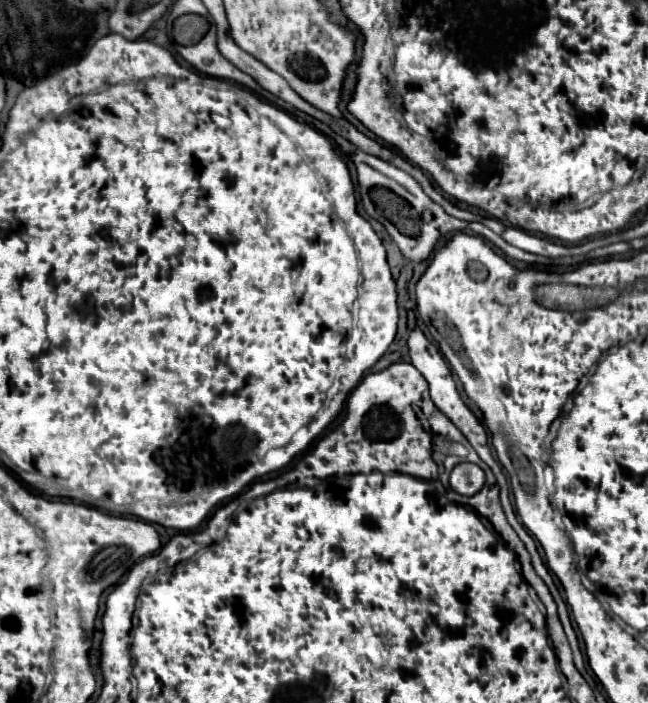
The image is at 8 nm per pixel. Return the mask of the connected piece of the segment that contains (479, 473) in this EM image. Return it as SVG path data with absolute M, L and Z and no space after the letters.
M460 463L450 475L450 487L460 495L474 495L484 486L484 471L473 463Z

